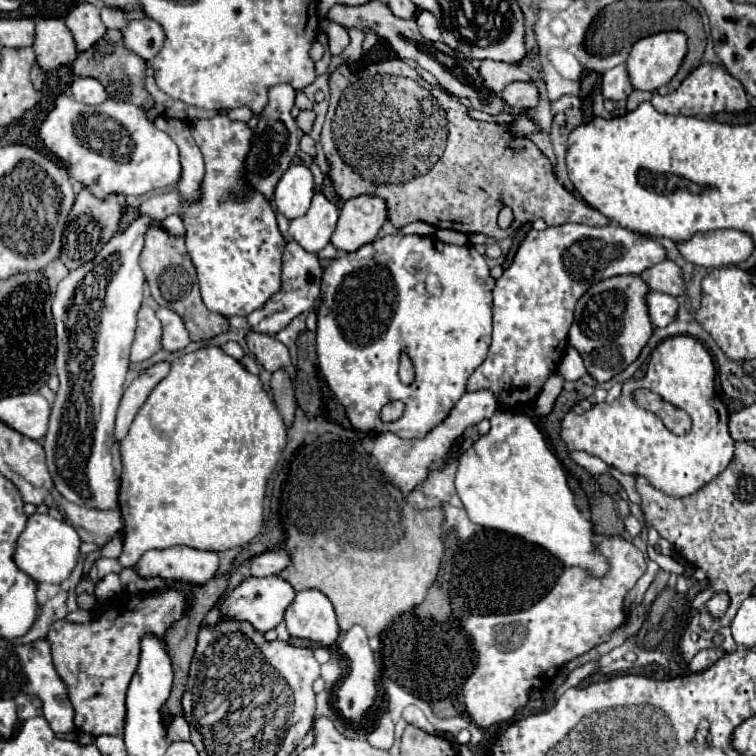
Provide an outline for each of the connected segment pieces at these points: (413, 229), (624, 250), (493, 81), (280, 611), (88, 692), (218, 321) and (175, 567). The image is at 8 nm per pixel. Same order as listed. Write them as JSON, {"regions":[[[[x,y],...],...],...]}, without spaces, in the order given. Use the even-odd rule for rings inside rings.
{"regions":[[[[413,222],[411,226],[401,228],[401,232],[403,234],[419,234],[419,236],[433,236],[437,232],[437,228],[431,224],[425,224],[425,222]]],[[[563,224],[545,230],[531,230],[523,246],[519,246],[511,266],[495,282],[493,290],[493,342],[485,362],[469,376],[467,392],[489,388],[499,398],[501,408],[511,408],[519,402],[531,402],[537,398],[543,382],[557,370],[565,350],[567,332],[573,322],[573,310],[577,300],[589,290],[591,284],[613,278],[617,274],[641,274],[647,268],[663,262],[667,250],[653,238],[641,236],[619,224],[609,224],[603,228],[583,226],[583,224]]],[[[483,60],[479,72],[481,72],[487,88],[495,90],[497,94],[501,94],[505,90],[505,86],[511,82],[531,80],[531,76],[525,74],[519,66],[507,64],[507,62],[495,62],[495,60]]],[[[271,576],[271,578],[247,578],[245,582],[241,582],[223,602],[221,612],[225,614],[225,618],[237,618],[237,620],[247,620],[251,622],[259,632],[267,632],[277,628],[279,622],[283,622],[285,618],[285,610],[289,608],[289,604],[295,600],[295,590],[293,586],[279,578],[279,576]]],[[[181,590],[126,595],[89,624],[69,624],[57,620],[47,634],[53,650],[53,666],[65,682],[69,702],[75,708],[75,730],[93,736],[121,736],[125,722],[125,692],[137,670],[141,640],[145,636],[163,638],[165,632],[187,614],[191,598]]],[[[151,228],[145,234],[145,248],[141,252],[141,268],[147,276],[147,284],[151,288],[151,296],[159,302],[159,306],[167,306],[175,310],[183,322],[185,328],[189,330],[189,336],[193,342],[199,340],[211,340],[223,332],[229,330],[229,322],[225,316],[209,312],[199,296],[199,286],[197,286],[197,274],[191,264],[191,258],[185,250],[183,236],[173,238],[169,236],[163,228]]],[[[187,546],[149,550],[135,568],[141,576],[163,576],[191,584],[205,584],[217,574],[219,554]]]]}

